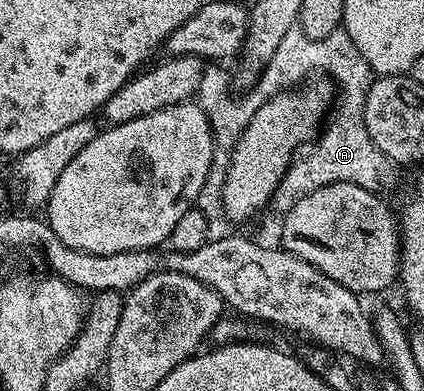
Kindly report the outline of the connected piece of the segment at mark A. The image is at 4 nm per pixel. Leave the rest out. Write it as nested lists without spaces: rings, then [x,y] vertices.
[[[298,28],[285,32],[281,44],[277,44],[277,52],[273,52],[263,73],[254,79],[252,86],[255,87],[245,91],[240,98],[231,94],[231,82],[219,66],[222,65],[211,64],[204,69],[197,95],[197,105],[207,113],[213,136],[213,160],[209,176],[205,176],[205,184],[201,184],[197,203],[197,210],[203,213],[203,218],[207,221],[208,235],[217,238],[228,237],[229,222],[223,212],[223,185],[227,165],[231,163],[231,151],[245,132],[247,122],[253,120],[253,112],[257,112],[257,108],[261,108],[261,104],[268,102],[274,94],[290,91],[312,76],[326,76],[337,93],[321,133],[306,146],[295,151],[291,166],[285,172],[279,187],[275,189],[273,206],[276,206],[279,212],[286,212],[293,208],[293,204],[297,204],[297,200],[301,200],[301,196],[317,192],[317,188],[325,188],[325,184],[342,182],[357,184],[380,196],[386,195],[385,192],[390,188],[397,173],[397,167],[379,151],[373,140],[369,140],[369,128],[365,128],[365,96],[369,96],[373,71],[365,56],[357,52],[357,44],[349,40],[342,28],[325,36],[325,40],[309,40],[309,36],[305,36],[305,32]]]

